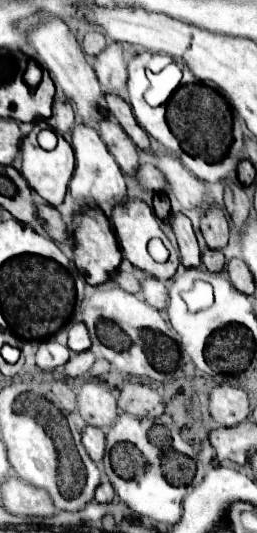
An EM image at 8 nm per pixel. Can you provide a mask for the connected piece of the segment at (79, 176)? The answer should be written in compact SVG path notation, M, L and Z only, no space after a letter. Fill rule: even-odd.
M77 124L71 130L71 146L75 152L75 172L73 172L69 190L75 202L75 210L81 210L83 206L95 206L109 218L113 206L125 202L127 198L123 172L119 170L115 158L109 154L105 142L99 138L99 134L91 126Z

